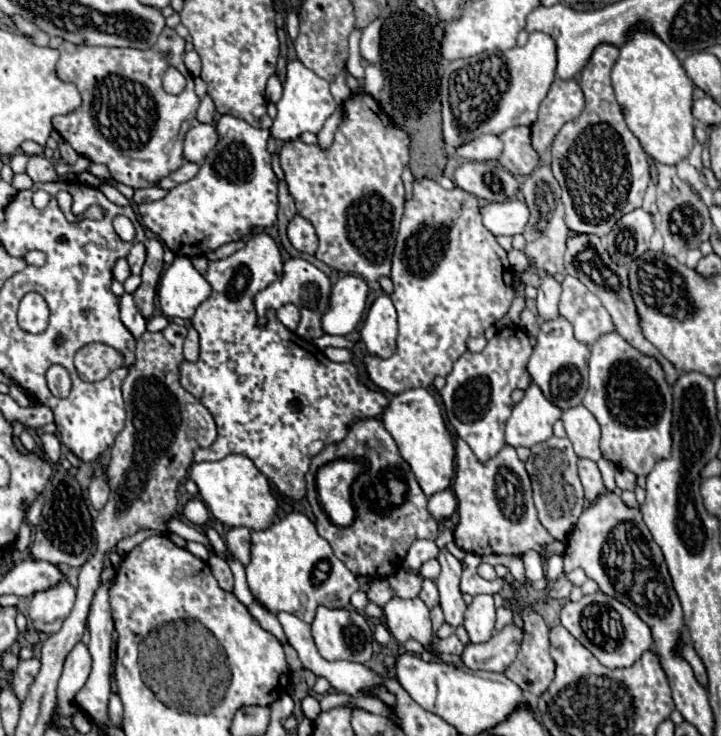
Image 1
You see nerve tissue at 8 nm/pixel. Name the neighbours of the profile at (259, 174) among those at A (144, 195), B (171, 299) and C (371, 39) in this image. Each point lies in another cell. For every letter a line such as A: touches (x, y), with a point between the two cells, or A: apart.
A: touches (152, 200)
B: touches (184, 256)
C: apart

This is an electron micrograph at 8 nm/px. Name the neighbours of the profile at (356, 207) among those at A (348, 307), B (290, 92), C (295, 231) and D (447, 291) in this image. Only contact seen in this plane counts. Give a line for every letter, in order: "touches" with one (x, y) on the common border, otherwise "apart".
A: touches (357, 275)
B: touches (289, 140)
C: touches (313, 228)
D: touches (395, 239)

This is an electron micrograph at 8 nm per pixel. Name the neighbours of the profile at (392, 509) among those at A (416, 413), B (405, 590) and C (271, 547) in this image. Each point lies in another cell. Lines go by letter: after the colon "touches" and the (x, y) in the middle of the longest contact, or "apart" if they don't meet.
A: touches (404, 458)
B: touches (392, 572)
C: touches (337, 556)

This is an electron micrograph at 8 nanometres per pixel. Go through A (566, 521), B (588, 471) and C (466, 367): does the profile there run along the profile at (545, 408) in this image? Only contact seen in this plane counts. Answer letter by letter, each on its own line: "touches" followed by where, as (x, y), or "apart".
A: touches (541, 441)
B: apart
C: touches (505, 425)

